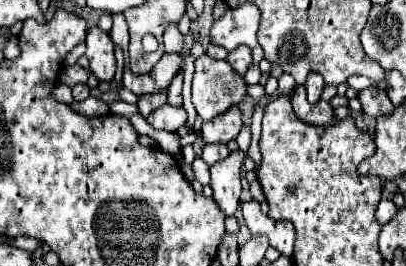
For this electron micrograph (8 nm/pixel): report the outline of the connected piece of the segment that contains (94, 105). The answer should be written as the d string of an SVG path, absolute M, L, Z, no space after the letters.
M88 96L88 98L82 100L82 102L74 102L72 108L74 108L76 112L88 116L88 118L106 116L106 114L110 113L110 106L108 106L106 102L102 102L102 100L98 100L98 98L94 98L94 96Z

